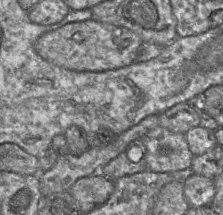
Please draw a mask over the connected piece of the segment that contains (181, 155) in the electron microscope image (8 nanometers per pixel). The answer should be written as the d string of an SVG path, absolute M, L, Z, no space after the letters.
M156 126L142 138L146 146L147 170L152 172L190 171L195 155L183 133Z

